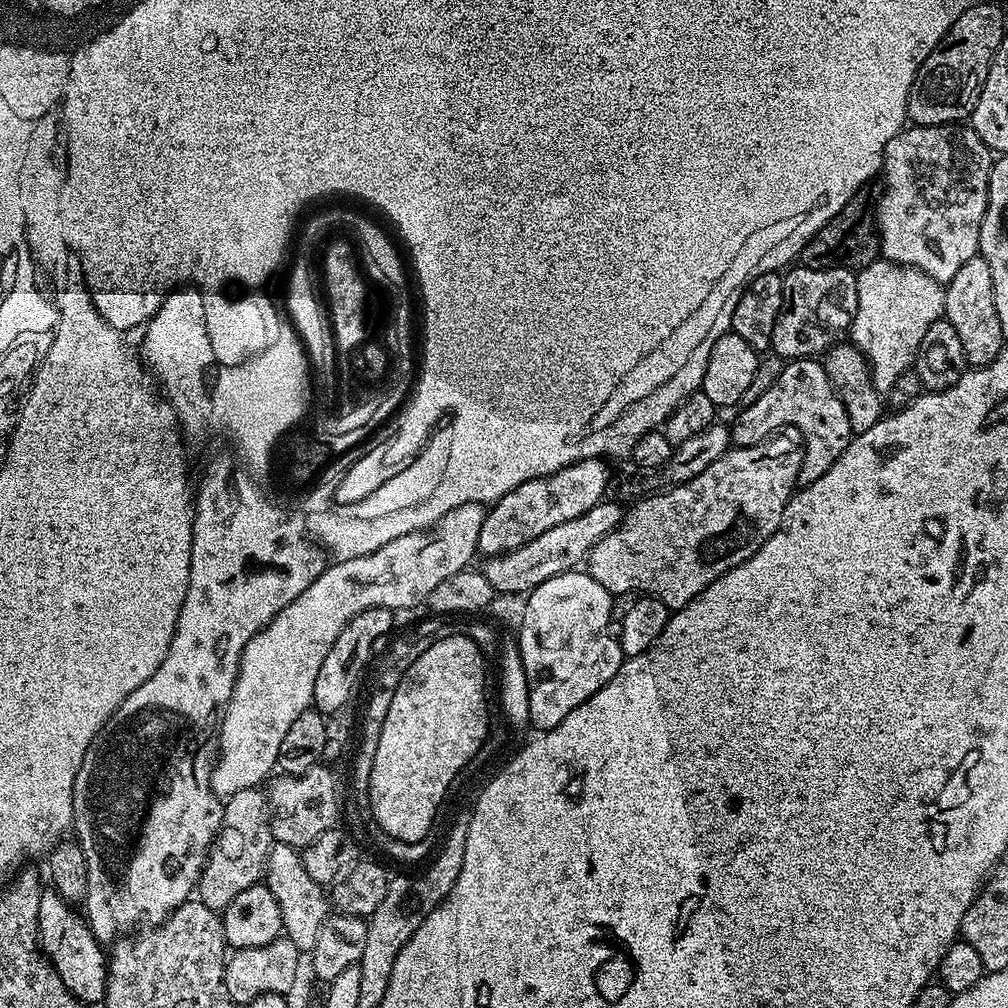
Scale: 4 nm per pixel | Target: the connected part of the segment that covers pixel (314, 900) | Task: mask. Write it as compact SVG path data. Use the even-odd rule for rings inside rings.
M277 843L268 851L266 883L270 894L274 894L274 902L278 902L278 910L282 910L283 935L298 946L301 954L311 953L318 932L330 915L330 896L325 885L314 882L314 878L306 874L303 855L297 849Z

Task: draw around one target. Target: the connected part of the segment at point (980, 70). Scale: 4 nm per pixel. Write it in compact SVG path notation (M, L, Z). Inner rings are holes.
M973 2L917 70L908 95L908 120L921 128L967 121L982 94L994 54L1004 39L1003 10L996 4Z

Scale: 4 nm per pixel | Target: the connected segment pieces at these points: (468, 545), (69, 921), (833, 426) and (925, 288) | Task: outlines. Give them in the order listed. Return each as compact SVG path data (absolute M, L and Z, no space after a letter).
M463 504L442 514L442 518L438 518L438 522L434 522L430 528L419 532L402 532L398 538L388 540L386 546L370 554L349 560L340 558L329 563L324 573L310 582L310 586L306 586L306 590L302 590L302 594L298 594L298 598L294 598L290 606L283 608L262 631L254 634L250 642L246 642L236 685L230 702L224 709L224 719L218 733L218 755L212 769L212 789L217 796L227 798L238 790L255 788L263 785L273 775L282 738L286 738L286 730L290 730L298 714L313 707L314 678L318 678L318 670L322 670L322 662L326 654L330 654L332 643L338 638L338 634L342 634L342 630L346 630L348 623L362 614L362 610L399 610L423 605L429 594L438 590L442 582L446 582L446 578L465 571L471 565L468 563L471 562L472 555L477 555L478 534L482 532L485 513L485 505Z
M48 886L41 891L38 902L40 951L44 953L58 978L62 978L70 994L74 994L85 1006L99 1005L108 990L108 956L105 945L92 933L87 919L76 912L79 911L65 902L55 888Z
M819 359L789 360L783 367L776 381L753 404L745 403L735 413L736 421L730 424L732 444L737 448L749 448L781 430L795 430L804 445L799 483L813 484L838 462L838 458L842 458L854 435L852 420L846 418L844 398L836 393L827 367Z
M878 258L870 266L856 272L858 286L858 310L852 319L850 329L851 343L862 356L868 359L868 371L877 393L886 394L890 386L898 379L898 374L909 371L916 363L918 346L930 322L941 319L944 315L945 285L930 278L917 268L907 268L904 264L893 264L892 261Z

